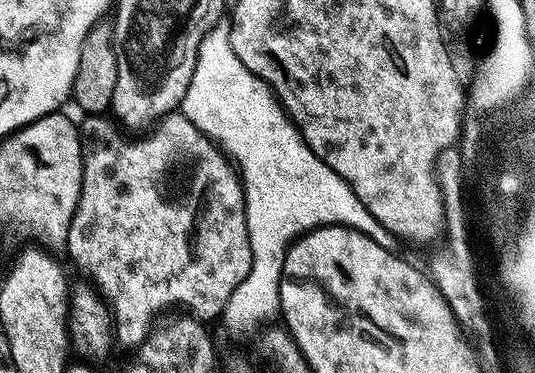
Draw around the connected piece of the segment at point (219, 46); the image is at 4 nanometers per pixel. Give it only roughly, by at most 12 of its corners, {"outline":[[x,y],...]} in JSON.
{"outline":[[222,16],[179,110],[239,167],[253,259],[223,323],[281,314],[319,226],[399,240],[319,160]]}

